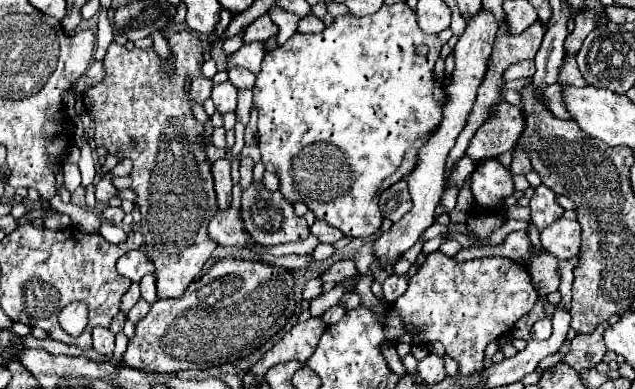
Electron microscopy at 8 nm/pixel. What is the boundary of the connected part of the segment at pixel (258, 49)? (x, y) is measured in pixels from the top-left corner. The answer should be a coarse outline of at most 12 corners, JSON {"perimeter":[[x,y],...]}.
{"perimeter":[[260,41],[242,45],[228,55],[226,69],[246,67],[260,71],[264,47]]}

